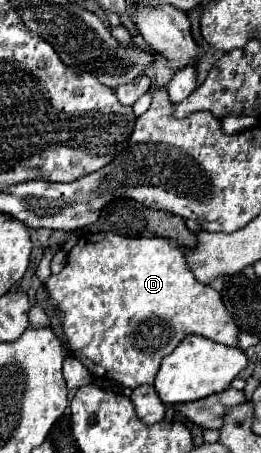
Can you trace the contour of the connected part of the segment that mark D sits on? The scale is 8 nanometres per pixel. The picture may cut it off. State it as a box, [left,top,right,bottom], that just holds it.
[29,232,239,389]

